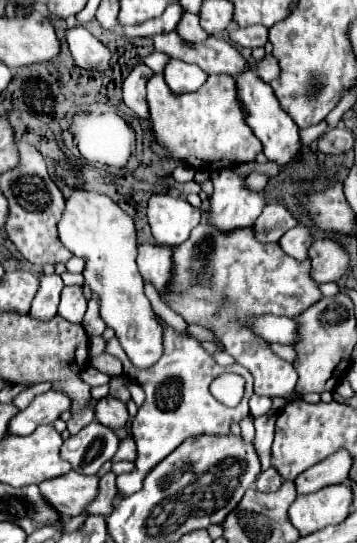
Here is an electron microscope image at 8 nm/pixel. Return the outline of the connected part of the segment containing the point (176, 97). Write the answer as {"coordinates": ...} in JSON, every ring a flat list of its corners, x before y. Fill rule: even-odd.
{"coordinates":[[153,74,147,82,147,102,153,130,161,142,171,148,173,158,195,170,211,170,217,162,221,162,221,168,235,168,237,164,255,160,261,152,259,138,245,124,235,80,229,74,209,76,207,82,191,94,173,94,163,74]]}

